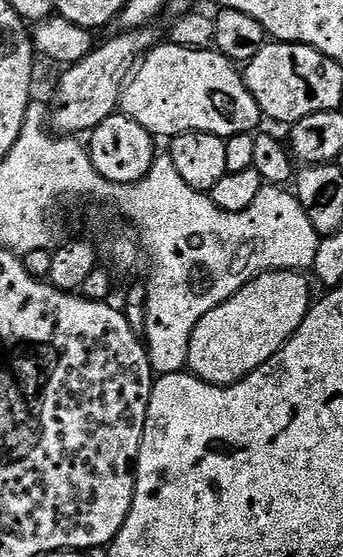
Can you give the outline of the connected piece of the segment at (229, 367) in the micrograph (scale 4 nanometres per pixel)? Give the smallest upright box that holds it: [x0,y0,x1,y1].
[187,270,314,386]

